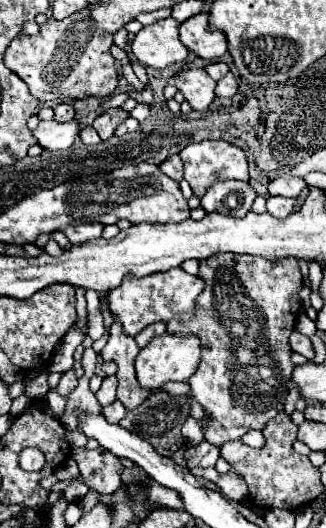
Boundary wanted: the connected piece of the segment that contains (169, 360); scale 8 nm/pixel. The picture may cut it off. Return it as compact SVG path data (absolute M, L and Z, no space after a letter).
M168 334L152 338L148 346L144 346L136 356L136 376L142 388L148 390L160 390L162 384L174 380L174 382L186 382L200 362L200 340L194 334Z

